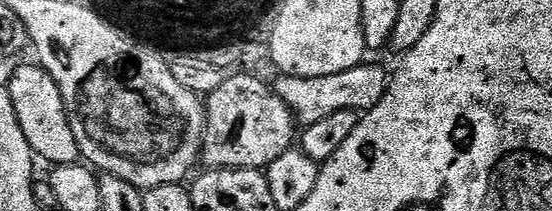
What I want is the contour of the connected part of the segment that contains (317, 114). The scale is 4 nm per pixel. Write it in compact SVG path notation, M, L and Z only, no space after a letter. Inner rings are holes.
M363 65L353 67L344 73L332 73L332 77L292 77L282 75L273 80L275 93L288 105L299 124L309 125L316 121L324 121L324 117L332 117L332 113L341 111L370 111L382 100L388 86L388 71L382 67Z

